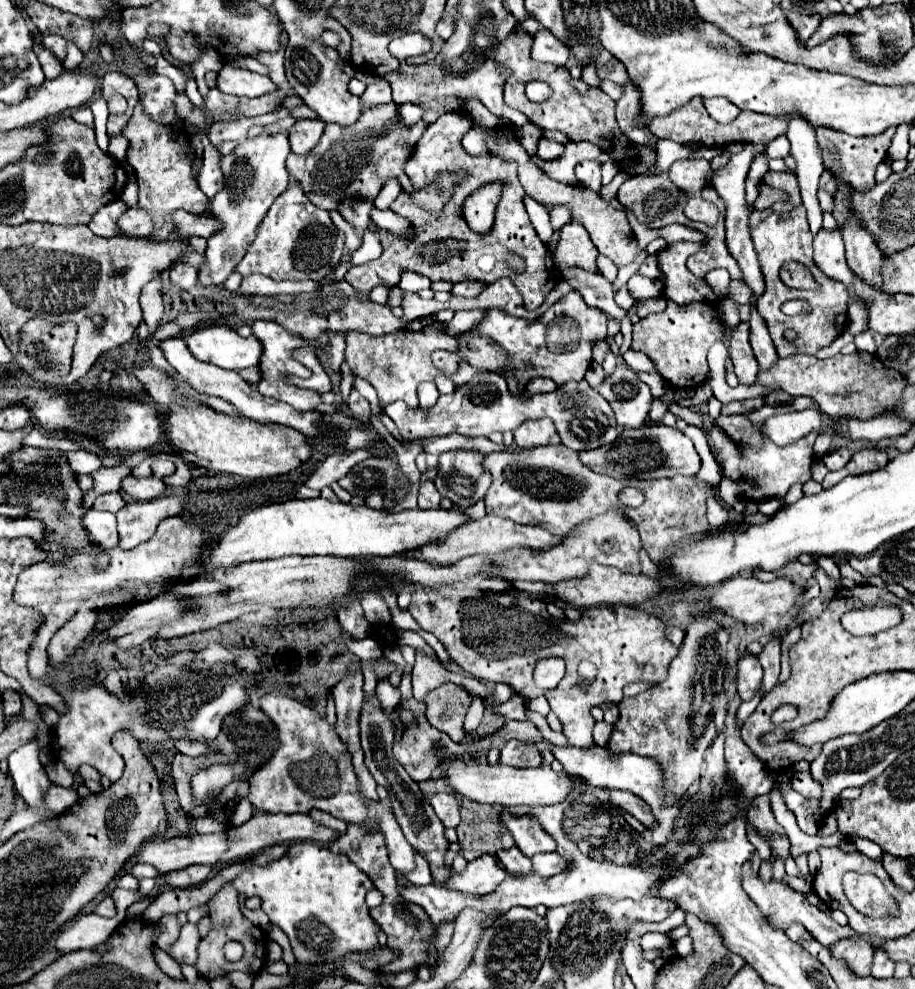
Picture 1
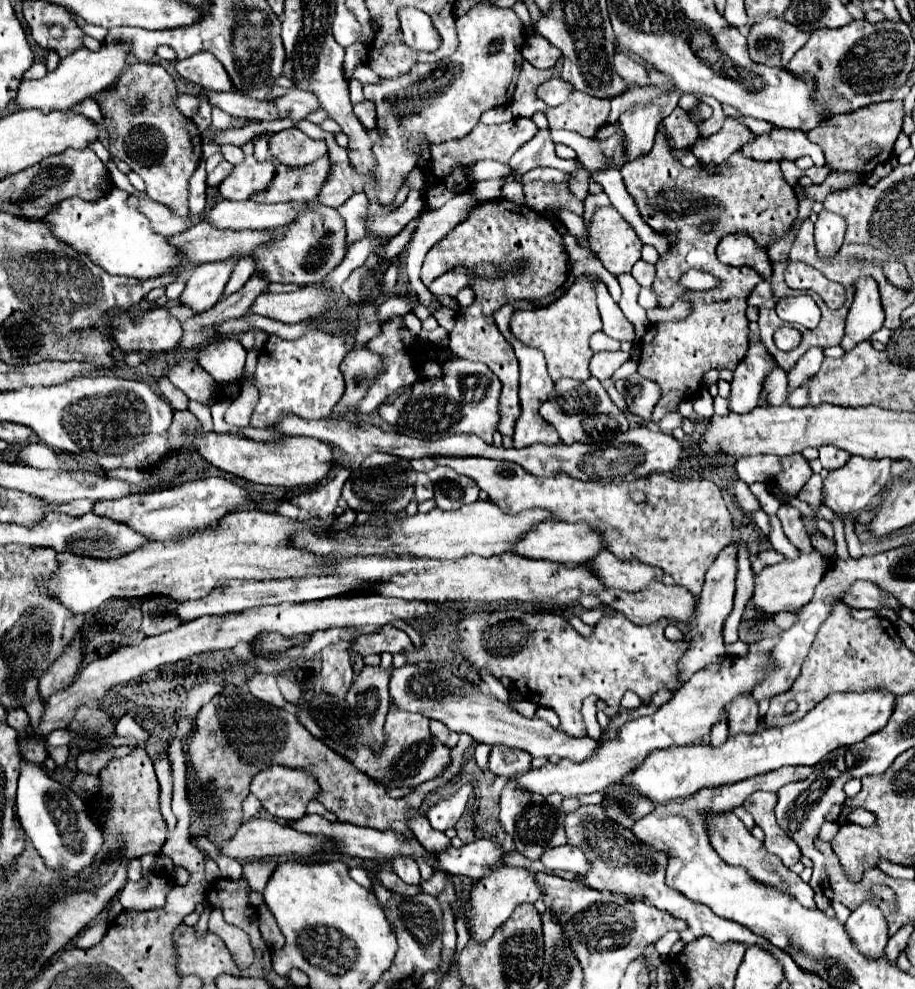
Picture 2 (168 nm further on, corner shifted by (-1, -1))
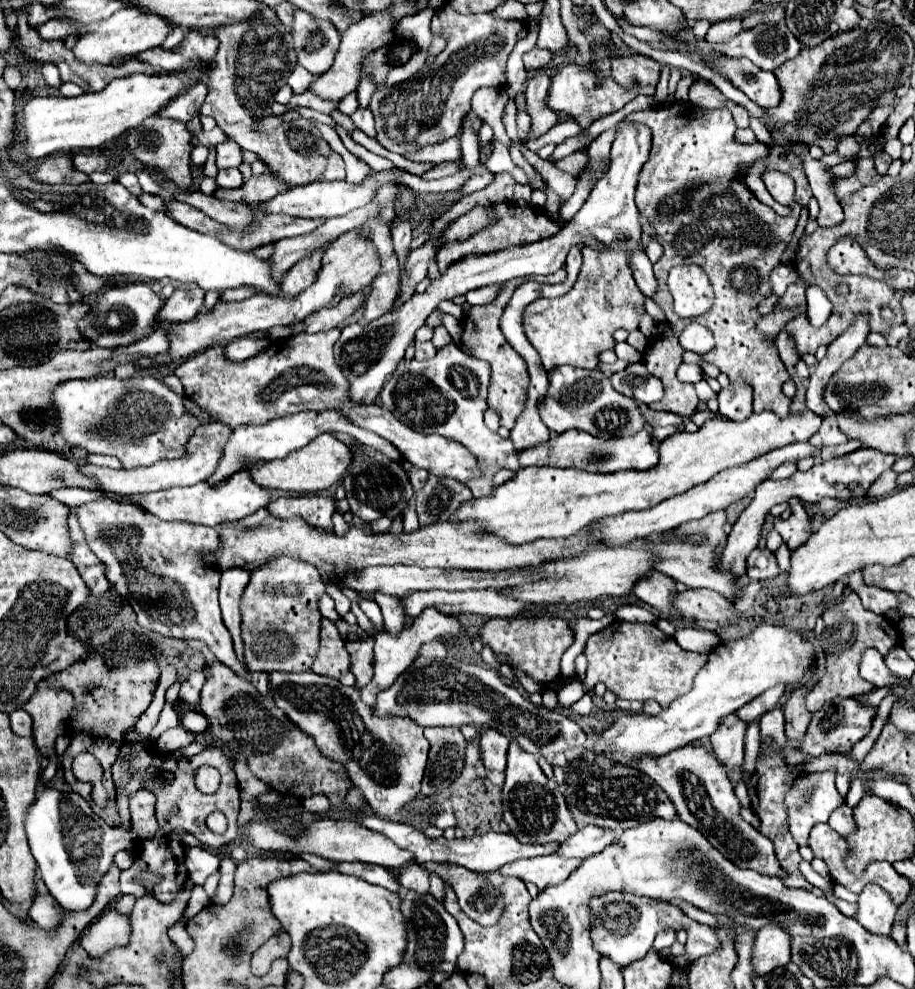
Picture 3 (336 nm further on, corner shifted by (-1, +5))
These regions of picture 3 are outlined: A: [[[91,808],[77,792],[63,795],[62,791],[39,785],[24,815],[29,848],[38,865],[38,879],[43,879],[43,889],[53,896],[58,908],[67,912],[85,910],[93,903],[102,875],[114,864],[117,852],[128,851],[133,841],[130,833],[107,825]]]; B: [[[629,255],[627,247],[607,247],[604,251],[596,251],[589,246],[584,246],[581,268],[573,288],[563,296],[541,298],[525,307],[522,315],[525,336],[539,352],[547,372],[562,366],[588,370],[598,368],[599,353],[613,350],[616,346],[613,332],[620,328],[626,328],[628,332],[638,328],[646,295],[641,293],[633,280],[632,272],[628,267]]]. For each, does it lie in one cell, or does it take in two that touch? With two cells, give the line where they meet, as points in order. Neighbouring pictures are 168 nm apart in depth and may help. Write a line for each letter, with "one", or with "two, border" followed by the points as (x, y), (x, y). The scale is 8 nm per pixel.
A: one
B: one

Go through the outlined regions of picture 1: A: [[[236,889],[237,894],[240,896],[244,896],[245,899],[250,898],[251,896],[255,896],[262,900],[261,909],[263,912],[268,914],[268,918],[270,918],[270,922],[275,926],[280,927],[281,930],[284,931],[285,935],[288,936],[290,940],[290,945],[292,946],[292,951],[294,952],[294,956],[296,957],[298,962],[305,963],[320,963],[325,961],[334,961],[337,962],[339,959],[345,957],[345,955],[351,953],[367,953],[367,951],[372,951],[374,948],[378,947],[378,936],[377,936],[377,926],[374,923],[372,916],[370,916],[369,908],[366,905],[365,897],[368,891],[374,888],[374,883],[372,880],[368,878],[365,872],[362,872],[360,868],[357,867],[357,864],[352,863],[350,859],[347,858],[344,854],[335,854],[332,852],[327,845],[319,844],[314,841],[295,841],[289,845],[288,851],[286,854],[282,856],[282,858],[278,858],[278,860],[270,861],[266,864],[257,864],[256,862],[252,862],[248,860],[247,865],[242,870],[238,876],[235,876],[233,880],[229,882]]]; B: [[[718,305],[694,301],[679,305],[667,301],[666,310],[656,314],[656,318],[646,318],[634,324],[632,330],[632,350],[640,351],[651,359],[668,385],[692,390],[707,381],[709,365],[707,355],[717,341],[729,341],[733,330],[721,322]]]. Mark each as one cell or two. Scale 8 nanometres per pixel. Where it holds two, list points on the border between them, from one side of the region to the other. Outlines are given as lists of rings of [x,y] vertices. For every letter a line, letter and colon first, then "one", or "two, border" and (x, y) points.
A: one
B: one

